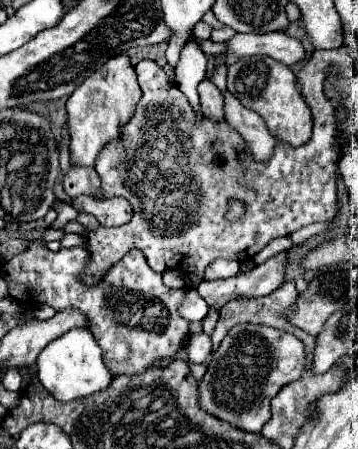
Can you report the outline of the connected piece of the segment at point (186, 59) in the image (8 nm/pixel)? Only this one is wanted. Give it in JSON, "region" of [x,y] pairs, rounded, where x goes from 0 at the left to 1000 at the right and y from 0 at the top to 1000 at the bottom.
{"region":[[[528,89],[500,125],[489,147],[489,187],[522,214],[545,249],[556,249],[556,209],[550,187],[578,169],[578,125],[567,120],[550,89]]]}

